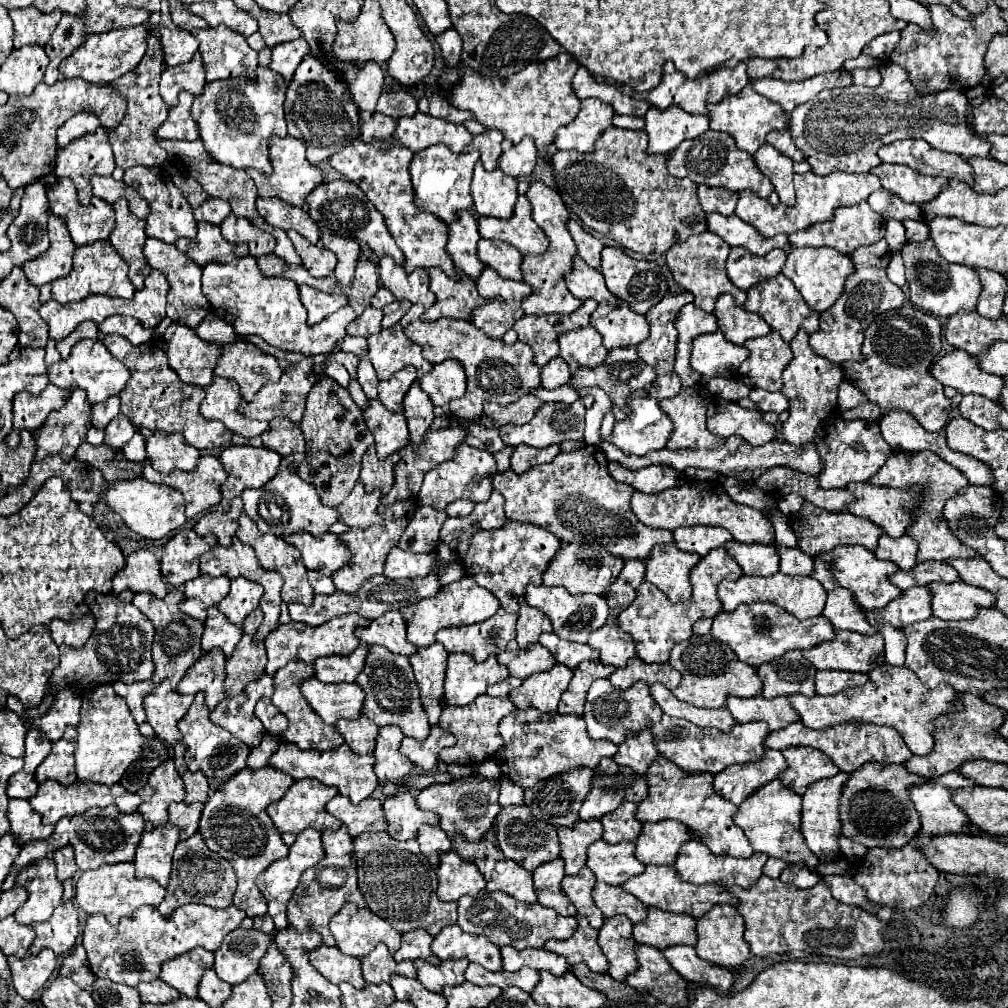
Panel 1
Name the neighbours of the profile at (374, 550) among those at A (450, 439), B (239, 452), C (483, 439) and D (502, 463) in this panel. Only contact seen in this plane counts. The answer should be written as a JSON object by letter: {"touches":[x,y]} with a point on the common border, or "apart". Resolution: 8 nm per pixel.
{"A":{"touches":[396,500]},"B":"apart","C":"apart","D":"apart"}

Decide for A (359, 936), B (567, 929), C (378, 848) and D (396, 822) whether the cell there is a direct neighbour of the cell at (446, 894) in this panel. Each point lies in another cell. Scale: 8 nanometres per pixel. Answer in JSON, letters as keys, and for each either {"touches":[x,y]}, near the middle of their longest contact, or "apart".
{"A":"apart","B":{"touches":[472,895]},"C":{"touches":[437,887]},"D":"apart"}

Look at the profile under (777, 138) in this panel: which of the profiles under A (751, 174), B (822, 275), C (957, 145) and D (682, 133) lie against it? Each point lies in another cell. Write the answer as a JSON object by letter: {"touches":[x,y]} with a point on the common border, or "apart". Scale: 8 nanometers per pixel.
{"A":"apart","B":"apart","C":{"touches":[795,145]},"D":"apart"}

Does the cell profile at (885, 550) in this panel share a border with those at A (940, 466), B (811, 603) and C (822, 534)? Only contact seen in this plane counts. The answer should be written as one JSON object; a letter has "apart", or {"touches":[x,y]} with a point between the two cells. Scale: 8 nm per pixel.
{"A":{"touches":[917,546]},"B":"apart","C":{"touches":[877,542]}}

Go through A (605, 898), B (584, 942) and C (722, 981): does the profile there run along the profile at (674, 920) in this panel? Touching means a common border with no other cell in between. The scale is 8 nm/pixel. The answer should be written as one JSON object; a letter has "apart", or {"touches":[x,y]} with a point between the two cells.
{"A":{"touches":[644,918]},"B":"apart","C":{"touches":[677,945]}}

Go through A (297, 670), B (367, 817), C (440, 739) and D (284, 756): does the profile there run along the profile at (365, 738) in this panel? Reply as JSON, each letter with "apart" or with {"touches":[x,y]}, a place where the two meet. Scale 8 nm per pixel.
{"A":{"touches":[339,732]},"B":"apart","C":"apart","D":{"touches":[357,753]}}

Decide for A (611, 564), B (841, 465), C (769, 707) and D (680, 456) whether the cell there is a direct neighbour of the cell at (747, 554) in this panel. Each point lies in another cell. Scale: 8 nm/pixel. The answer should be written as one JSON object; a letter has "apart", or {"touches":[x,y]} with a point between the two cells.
{"A":"apart","B":"apart","C":"apart","D":"apart"}

